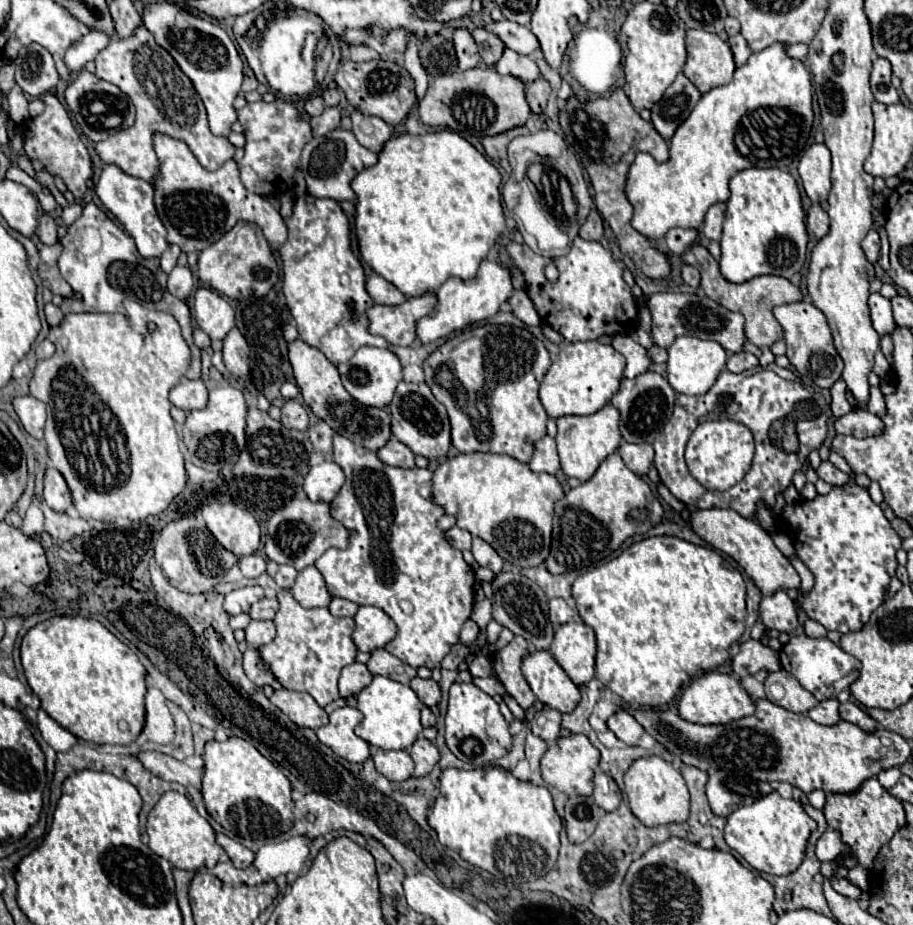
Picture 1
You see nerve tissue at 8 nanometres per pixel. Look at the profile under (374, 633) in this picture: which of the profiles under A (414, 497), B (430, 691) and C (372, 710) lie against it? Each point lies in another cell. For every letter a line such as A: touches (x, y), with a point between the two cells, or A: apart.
A: touches (388, 616)
B: apart
C: apart

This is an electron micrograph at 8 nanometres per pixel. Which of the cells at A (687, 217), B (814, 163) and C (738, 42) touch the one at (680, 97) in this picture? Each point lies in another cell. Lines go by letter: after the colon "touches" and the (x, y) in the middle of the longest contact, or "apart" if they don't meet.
A: touches (686, 117)
B: apart
C: apart

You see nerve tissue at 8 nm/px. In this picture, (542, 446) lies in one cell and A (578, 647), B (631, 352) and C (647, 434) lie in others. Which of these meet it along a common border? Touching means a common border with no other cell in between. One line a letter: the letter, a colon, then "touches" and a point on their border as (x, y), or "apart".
A: apart
B: apart
C: apart

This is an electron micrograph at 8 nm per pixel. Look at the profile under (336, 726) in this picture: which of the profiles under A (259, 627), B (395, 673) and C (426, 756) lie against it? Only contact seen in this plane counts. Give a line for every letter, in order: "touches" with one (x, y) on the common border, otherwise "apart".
A: apart
B: apart
C: apart

